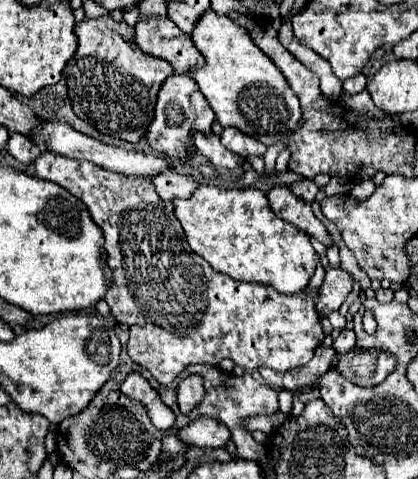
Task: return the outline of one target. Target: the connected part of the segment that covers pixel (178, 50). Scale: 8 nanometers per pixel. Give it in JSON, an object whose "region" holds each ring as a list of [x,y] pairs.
{"region":[[[168,17],[140,19],[134,29],[138,47],[152,57],[168,61],[178,75],[192,75],[194,67],[202,67],[202,63],[206,63],[190,35],[178,31]]]}

